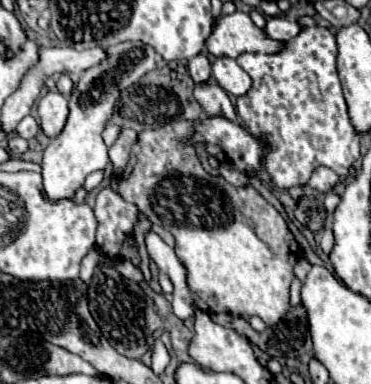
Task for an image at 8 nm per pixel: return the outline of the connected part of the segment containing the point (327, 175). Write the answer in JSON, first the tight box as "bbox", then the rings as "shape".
{"bbox":[308,167,338,193],"shape":[[[318,167],[318,169],[314,169],[314,173],[308,181],[308,187],[316,189],[316,191],[322,191],[322,193],[328,193],[336,185],[336,181],[338,181],[338,175],[332,169]]]}

